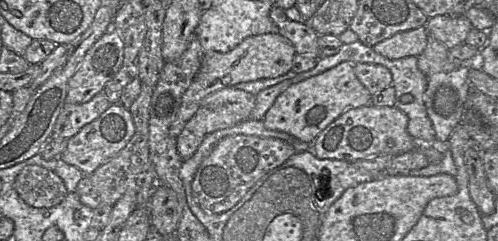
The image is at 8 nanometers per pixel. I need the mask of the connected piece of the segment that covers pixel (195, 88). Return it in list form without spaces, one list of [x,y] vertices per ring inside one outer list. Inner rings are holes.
[[[266,33],[250,36],[227,53],[205,52],[200,69],[185,91],[179,111],[170,127],[170,134],[175,139],[190,118],[196,113],[201,102],[210,94],[242,82],[276,78],[292,69],[296,50],[291,42],[279,33]]]

